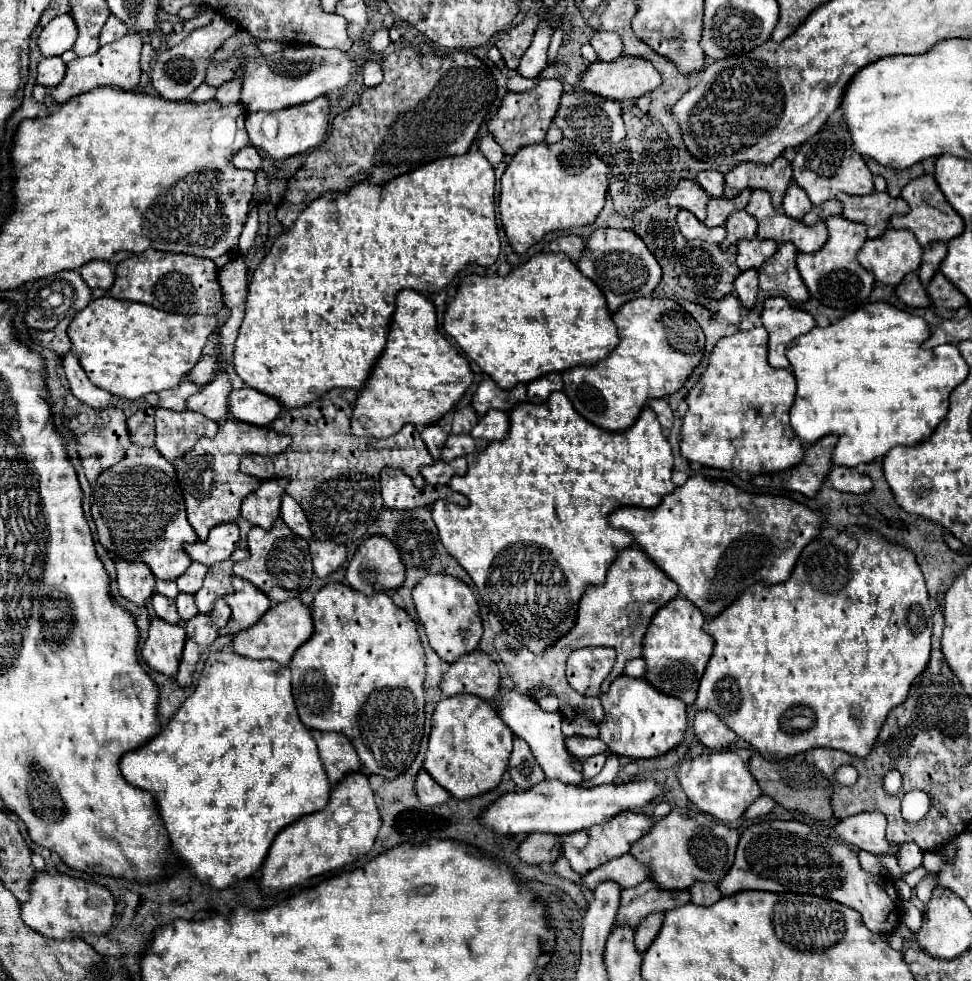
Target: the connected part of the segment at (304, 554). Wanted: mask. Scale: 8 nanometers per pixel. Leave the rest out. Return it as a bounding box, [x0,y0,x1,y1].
[233,520,313,602]

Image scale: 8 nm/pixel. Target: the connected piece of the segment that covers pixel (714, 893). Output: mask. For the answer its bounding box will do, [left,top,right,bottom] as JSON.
[689,882,721,904]

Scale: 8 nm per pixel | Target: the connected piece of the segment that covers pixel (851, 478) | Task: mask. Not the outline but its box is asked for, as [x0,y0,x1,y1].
[827,466,871,494]

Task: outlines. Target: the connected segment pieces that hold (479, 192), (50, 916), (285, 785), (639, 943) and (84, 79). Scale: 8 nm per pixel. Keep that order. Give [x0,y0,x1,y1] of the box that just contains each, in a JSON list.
[[233,148,499,408],[21,870,115,938],[119,652,331,888],[635,912,663,954],[51,34,143,104]]

